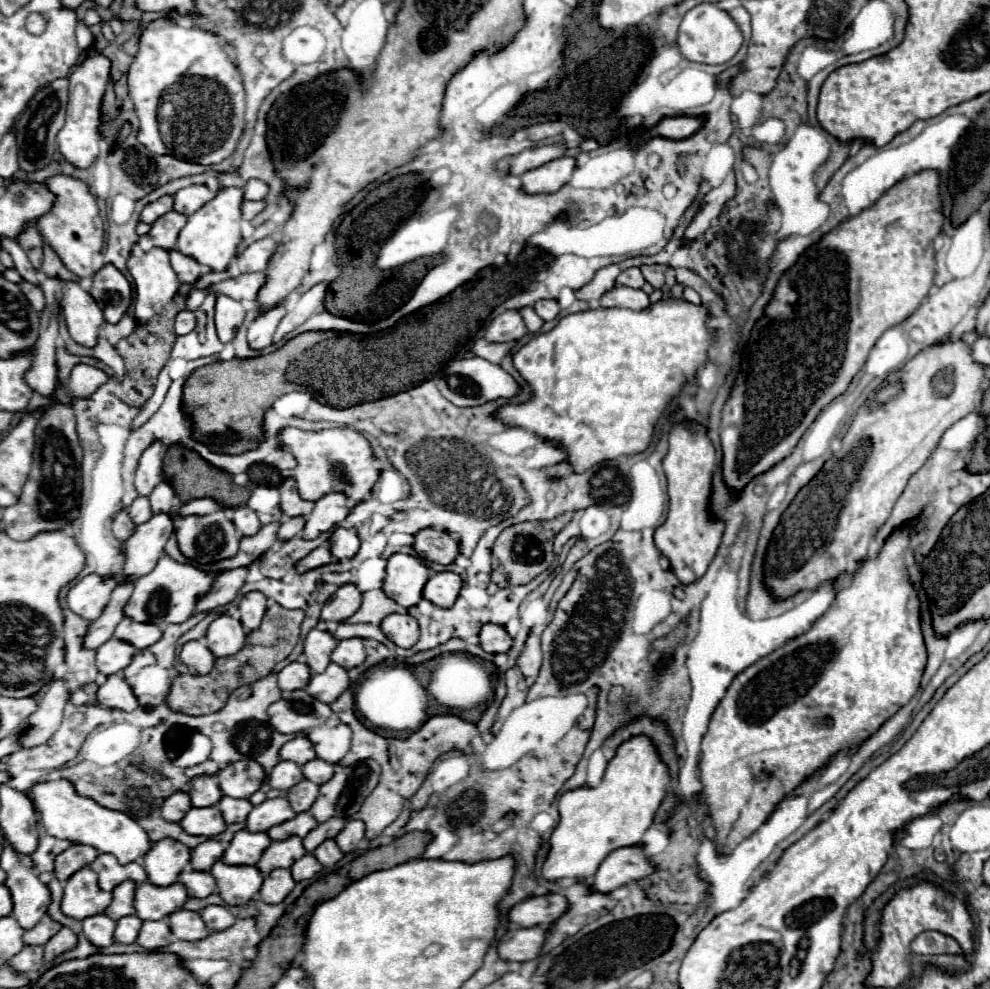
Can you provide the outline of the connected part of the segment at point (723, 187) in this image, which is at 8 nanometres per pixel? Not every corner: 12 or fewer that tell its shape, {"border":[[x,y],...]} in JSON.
{"border":[[734,172],[704,196],[690,222],[684,246],[692,244],[720,216],[736,194]]}

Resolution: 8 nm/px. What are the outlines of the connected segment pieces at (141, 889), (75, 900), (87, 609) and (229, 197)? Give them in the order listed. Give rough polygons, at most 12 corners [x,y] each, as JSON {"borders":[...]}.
{"borders":[[[180,882],[158,888],[138,884],[140,920],[162,920],[180,910],[188,894]],[[82,868],[66,880],[62,912],[84,920],[102,914],[112,894]],[[84,576],[68,590],[74,614],[92,620],[116,586]],[[224,188],[182,228],[176,250],[226,270],[240,244],[242,190]]]}

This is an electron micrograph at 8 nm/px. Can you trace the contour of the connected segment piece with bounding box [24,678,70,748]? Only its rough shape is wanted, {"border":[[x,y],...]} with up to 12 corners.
{"border":[[54,678],[38,696],[36,722],[24,748],[44,744],[60,728],[70,694]]}

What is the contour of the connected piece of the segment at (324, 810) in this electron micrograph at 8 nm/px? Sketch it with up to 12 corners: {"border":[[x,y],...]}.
{"border":[[376,760],[336,766],[308,812],[350,818],[380,780]]}

